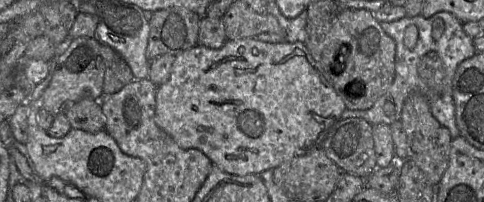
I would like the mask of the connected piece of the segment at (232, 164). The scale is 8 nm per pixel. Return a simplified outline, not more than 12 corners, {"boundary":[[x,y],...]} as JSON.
{"boundary":[[305,43],[175,56],[154,121],[232,175],[321,148],[345,103]]}

